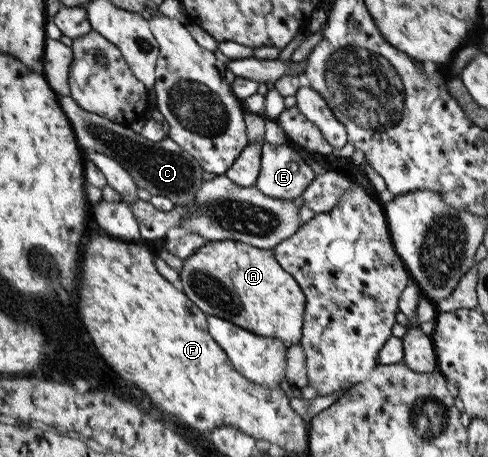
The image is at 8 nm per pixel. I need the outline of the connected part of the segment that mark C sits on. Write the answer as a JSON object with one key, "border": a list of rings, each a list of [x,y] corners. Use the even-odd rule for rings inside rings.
{"border":[[[70,95],[59,96],[59,103],[83,149],[92,149],[113,158],[133,176],[139,188],[148,190],[154,196],[169,198],[176,206],[190,205],[195,200],[197,170],[194,157],[167,152],[158,142],[150,142],[129,127],[80,108]]]}

